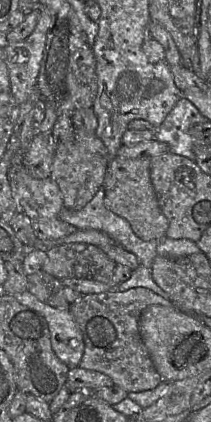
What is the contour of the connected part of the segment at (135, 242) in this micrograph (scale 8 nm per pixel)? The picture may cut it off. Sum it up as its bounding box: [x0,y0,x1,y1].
[58,186,171,302]

